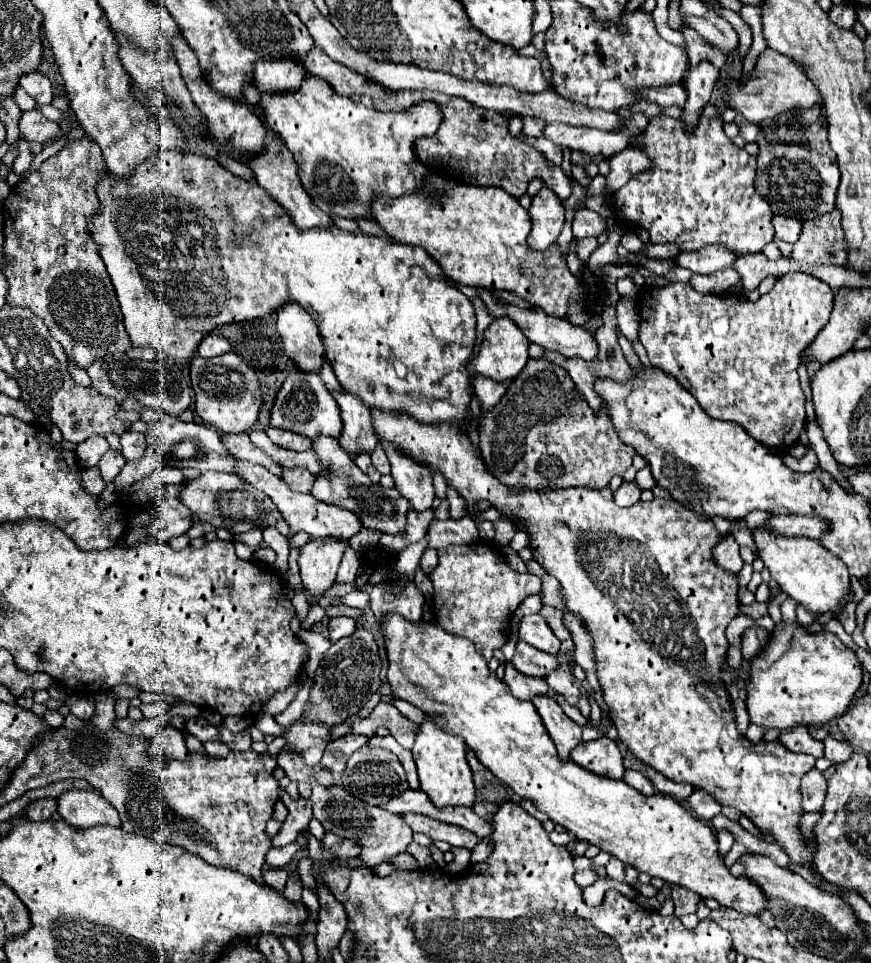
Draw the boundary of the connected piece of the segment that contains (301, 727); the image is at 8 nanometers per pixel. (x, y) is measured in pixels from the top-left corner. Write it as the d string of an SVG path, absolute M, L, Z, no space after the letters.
M297 720L291 724L285 736L287 736L287 744L297 748L303 762L309 766L315 766L321 762L323 750L327 746L329 728L323 724L303 724Z

